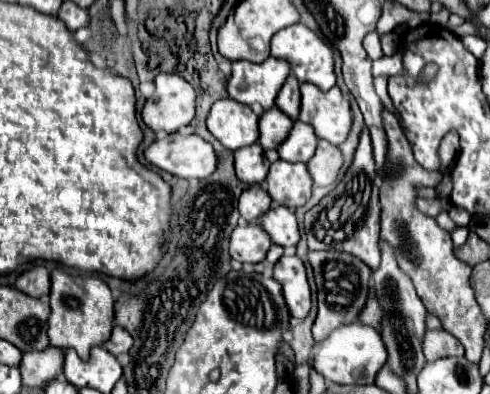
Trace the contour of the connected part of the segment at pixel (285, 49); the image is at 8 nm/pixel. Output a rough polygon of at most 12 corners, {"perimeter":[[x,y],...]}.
{"perimeter":[[302,23],[272,37],[300,83],[336,85],[334,51]]}

